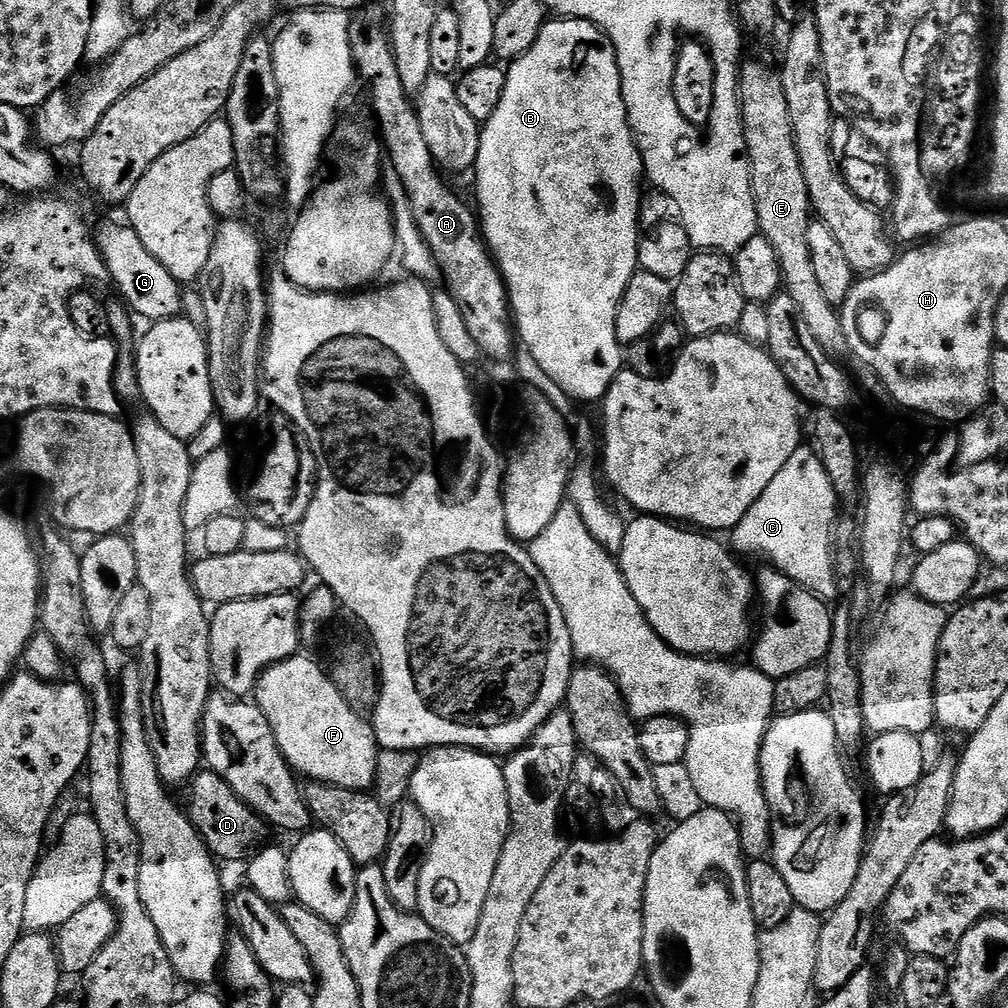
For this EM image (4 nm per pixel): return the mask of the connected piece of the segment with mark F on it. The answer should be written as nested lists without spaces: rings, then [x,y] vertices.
[[[305,654],[291,656],[277,664],[270,665],[260,676],[256,684],[254,702],[266,714],[266,722],[270,730],[274,730],[274,738],[280,747],[280,753],[288,759],[293,772],[312,782],[333,784],[349,788],[355,792],[371,789],[376,783],[376,753],[378,745],[371,723],[364,720],[357,709],[342,698],[338,686],[334,686],[331,675],[316,660]]]

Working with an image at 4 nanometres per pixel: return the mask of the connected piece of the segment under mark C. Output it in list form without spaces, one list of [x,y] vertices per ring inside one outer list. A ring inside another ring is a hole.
[[[801,446],[794,454],[790,454],[790,462],[786,462],[786,466],[778,470],[774,482],[766,486],[762,498],[758,498],[758,502],[750,506],[742,522],[738,522],[738,526],[731,529],[731,547],[737,553],[745,552],[748,556],[765,556],[768,559],[765,561],[790,577],[793,585],[810,590],[825,602],[832,602],[836,596],[836,584],[838,585],[834,559],[832,560],[832,527],[836,524],[836,505],[838,499],[835,488],[821,457],[815,451],[812,453],[807,446]]]

